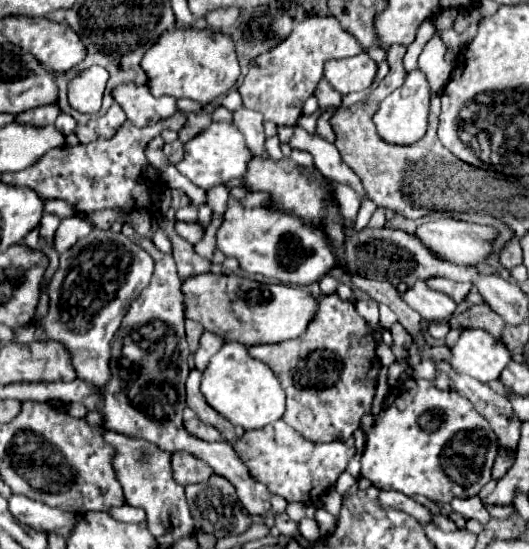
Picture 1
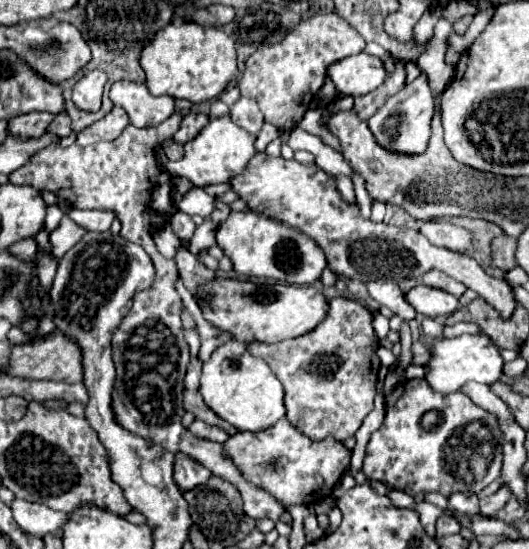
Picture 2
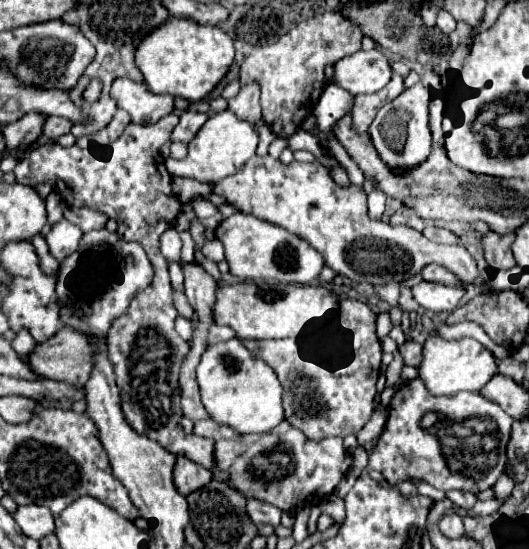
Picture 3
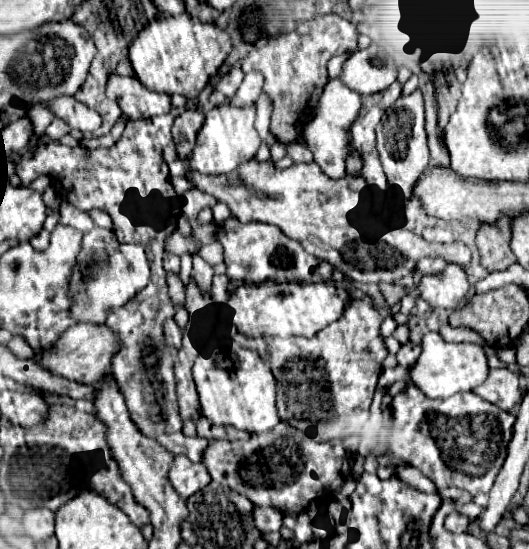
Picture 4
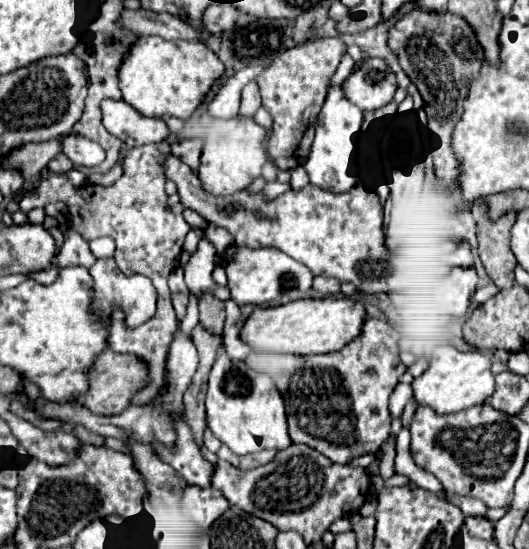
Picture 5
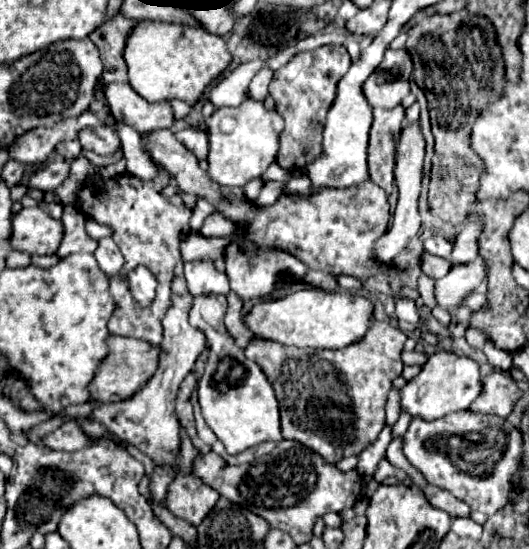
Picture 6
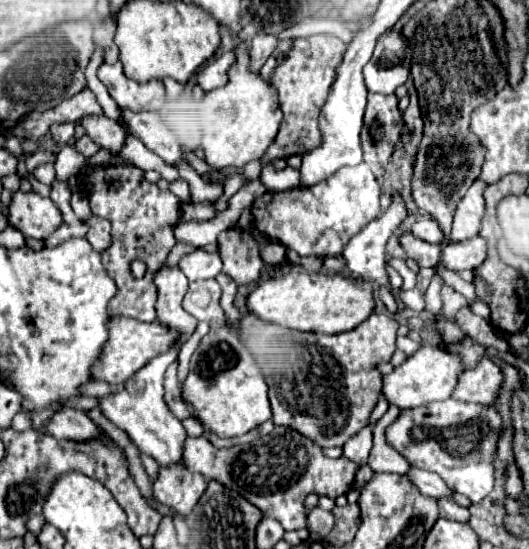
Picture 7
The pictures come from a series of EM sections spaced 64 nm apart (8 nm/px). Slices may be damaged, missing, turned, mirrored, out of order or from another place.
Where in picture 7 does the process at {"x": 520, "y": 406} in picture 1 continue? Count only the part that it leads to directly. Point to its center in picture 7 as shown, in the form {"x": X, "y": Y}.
{"x": 482, "y": 386}

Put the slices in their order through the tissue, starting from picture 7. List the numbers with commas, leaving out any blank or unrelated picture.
7, 6, 5, 4, 3, 2, 1

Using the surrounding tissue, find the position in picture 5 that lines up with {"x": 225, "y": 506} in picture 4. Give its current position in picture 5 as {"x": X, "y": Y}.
{"x": 246, "y": 529}

